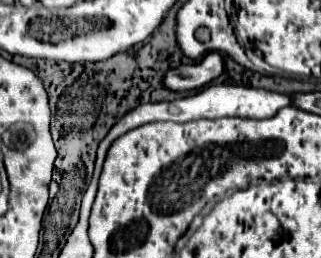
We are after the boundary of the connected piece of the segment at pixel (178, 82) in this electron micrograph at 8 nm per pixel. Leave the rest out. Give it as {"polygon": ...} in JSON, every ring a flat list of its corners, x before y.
{"polygon":[[206,53,202,61,180,65,170,69,164,77,164,85,172,91,190,91,208,85,212,79,224,73,224,59,220,53]]}

